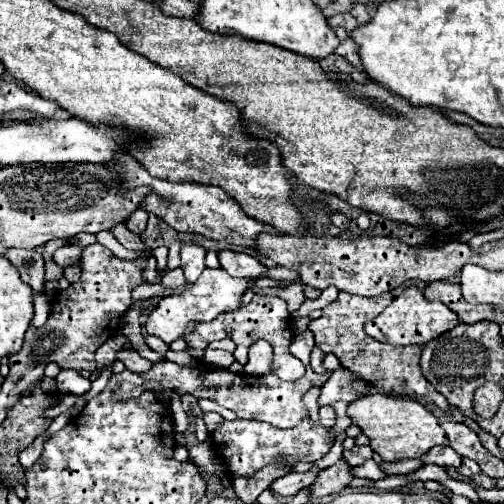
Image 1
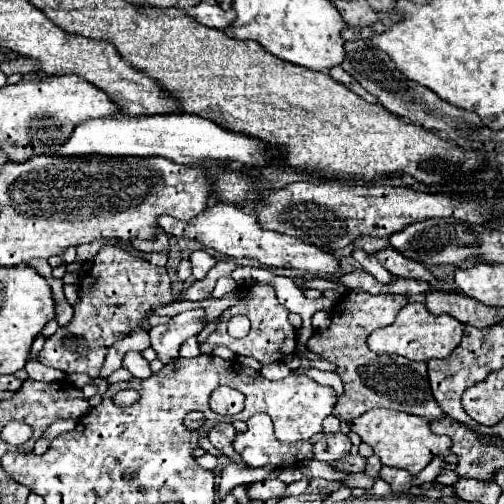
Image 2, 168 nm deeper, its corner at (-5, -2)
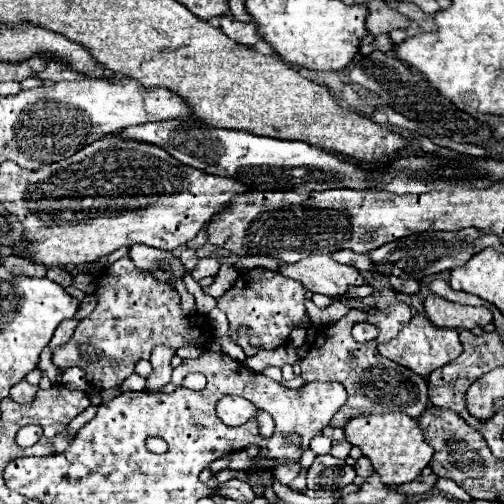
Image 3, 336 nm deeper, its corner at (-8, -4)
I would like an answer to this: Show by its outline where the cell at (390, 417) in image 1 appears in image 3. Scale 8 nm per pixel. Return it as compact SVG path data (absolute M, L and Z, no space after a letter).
M404 413L356 415L346 421L344 435L350 445L360 447L362 455L370 459L374 471L380 475L384 485L402 485L414 481L434 455L432 447L422 437L418 421Z

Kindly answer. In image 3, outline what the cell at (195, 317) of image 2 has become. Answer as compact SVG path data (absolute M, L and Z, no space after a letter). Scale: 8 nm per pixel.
M156 347L152 351L152 357L150 357L152 373L146 379L144 391L148 391L148 393L160 393L170 383L170 375L172 375L170 359L172 357L174 357L174 351L170 347Z

